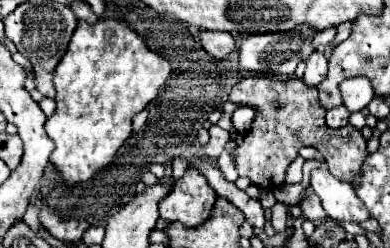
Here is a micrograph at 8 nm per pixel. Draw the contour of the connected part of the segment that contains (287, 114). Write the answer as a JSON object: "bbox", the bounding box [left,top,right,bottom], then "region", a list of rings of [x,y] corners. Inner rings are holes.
{"bbox":[229,77,369,191],"region":[[[257,77],[241,79],[229,95],[231,101],[247,103],[257,109],[257,117],[255,117],[251,129],[245,133],[245,139],[241,141],[241,145],[237,147],[237,153],[235,153],[239,177],[247,177],[259,189],[273,191],[283,185],[285,171],[291,165],[291,161],[299,155],[299,149],[315,147],[325,157],[331,175],[335,175],[337,179],[343,179],[347,183],[355,183],[355,179],[359,179],[363,159],[369,155],[367,147],[365,147],[367,145],[365,137],[350,124],[341,129],[327,127],[325,111],[319,103],[319,97],[317,97],[319,91],[315,87],[313,89],[305,87],[299,81],[299,91],[285,91],[285,87],[281,87],[281,85],[277,89],[273,89],[273,87],[269,89],[269,85],[265,81],[269,83],[269,79],[257,79]],[[275,99],[281,101],[279,111],[273,107]]]}

